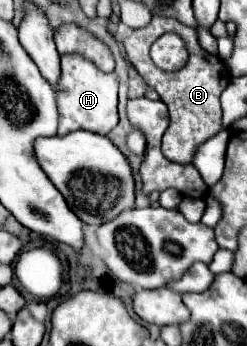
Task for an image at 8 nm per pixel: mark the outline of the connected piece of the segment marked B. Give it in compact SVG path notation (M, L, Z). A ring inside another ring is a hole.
M153 18L149 22L149 26L139 28L139 30L129 28L123 22L109 22L109 32L113 34L115 40L123 38L123 46L125 46L125 52L129 54L129 62L143 76L143 80L153 90L159 92L161 100L169 106L171 124L163 136L163 154L173 162L191 164L195 150L222 130L222 109L219 104L219 96L231 79L225 62L219 56L211 56L201 48L195 28L189 28L173 18ZM165 32L179 34L181 38L185 38L185 44L189 46L189 62L185 68L181 68L177 72L165 72L165 70L157 68L149 58L151 44Z

